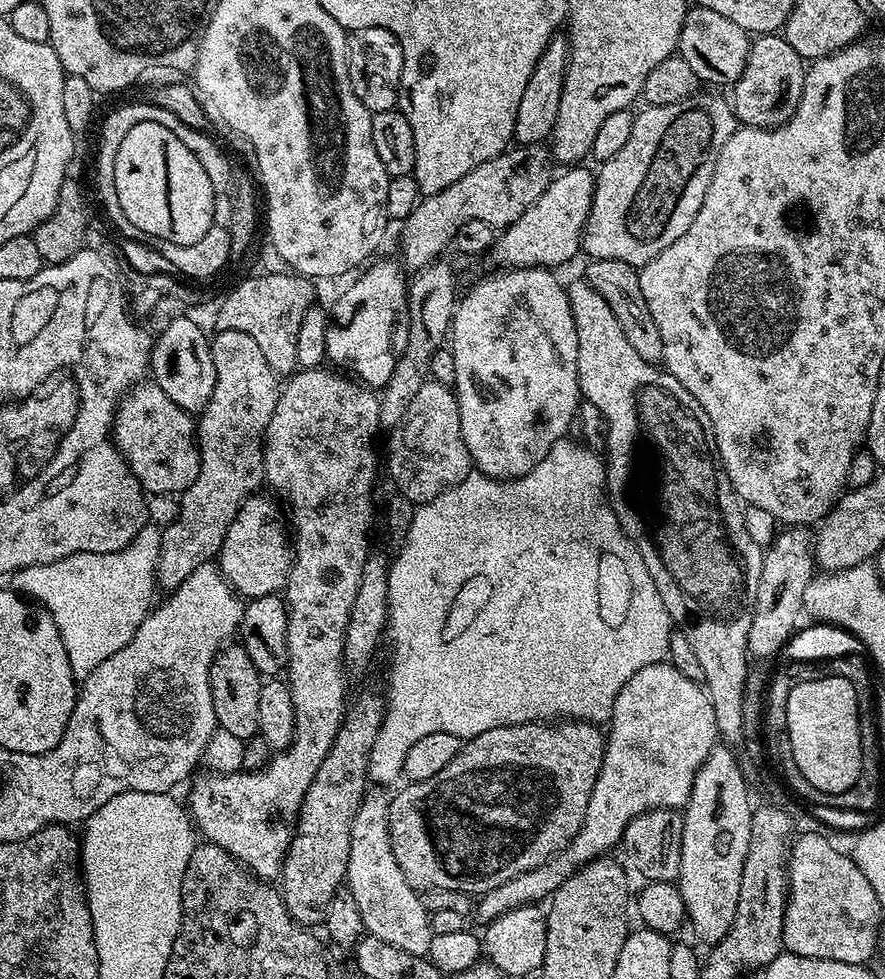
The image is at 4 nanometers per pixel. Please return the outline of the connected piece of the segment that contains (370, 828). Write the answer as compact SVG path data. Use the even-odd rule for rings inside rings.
M365 795L352 823L346 886L354 894L354 902L358 902L358 910L362 910L367 935L422 956L427 953L434 935L434 928L428 925L430 913L422 906L420 892L406 882L398 858L394 858L388 829L388 800L372 795Z

